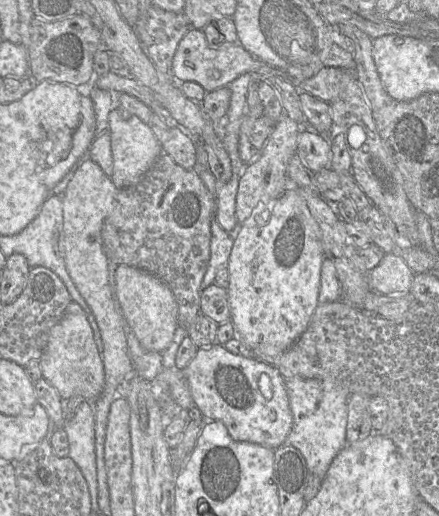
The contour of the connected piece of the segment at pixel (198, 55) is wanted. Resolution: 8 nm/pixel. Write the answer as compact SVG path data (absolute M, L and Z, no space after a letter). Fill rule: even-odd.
M190 28L180 40L172 61L176 81L193 81L200 84L206 92L229 86L244 73L274 74L288 79L290 75L263 62L246 51L238 42L211 46L201 29Z

